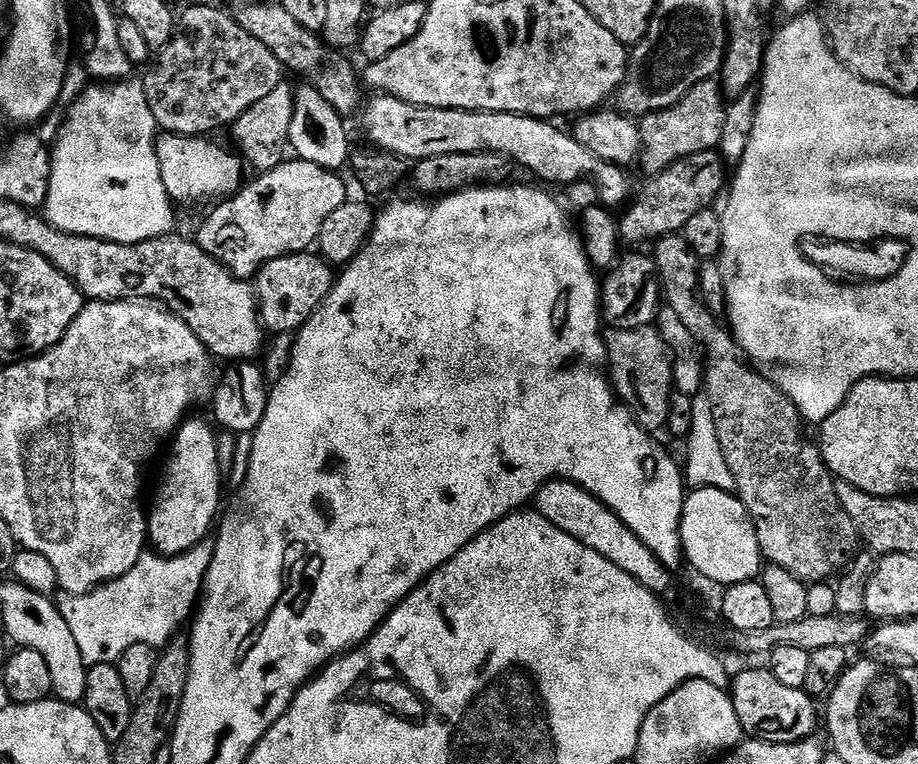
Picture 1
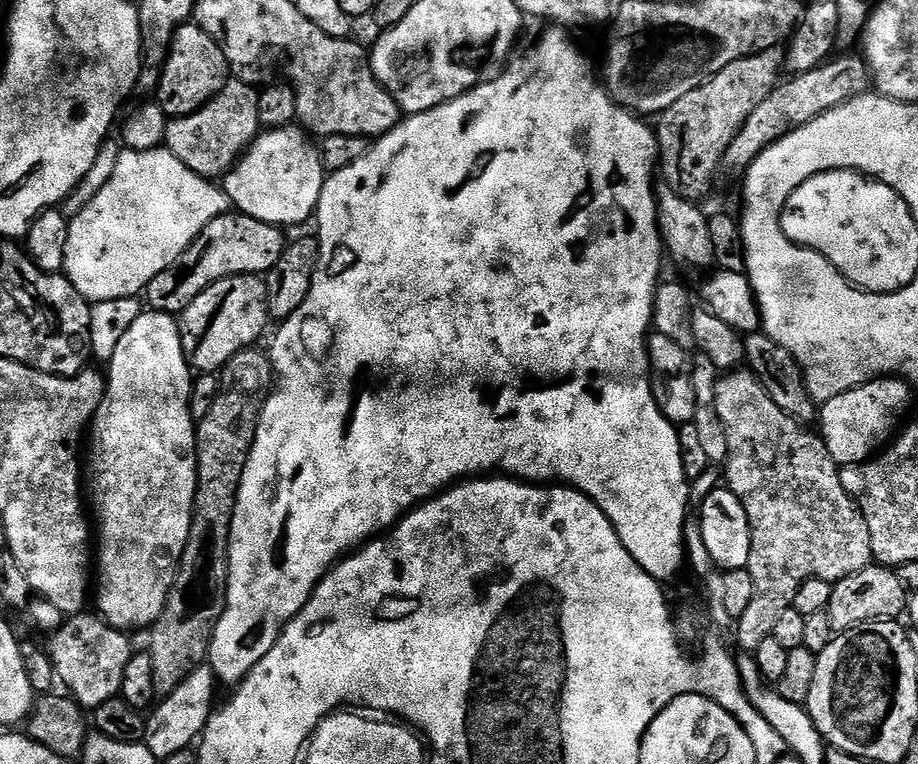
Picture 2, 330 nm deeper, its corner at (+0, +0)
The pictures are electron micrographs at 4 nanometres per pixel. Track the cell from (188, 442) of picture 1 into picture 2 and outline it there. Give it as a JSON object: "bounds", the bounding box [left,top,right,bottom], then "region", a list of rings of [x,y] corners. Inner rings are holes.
{"bounds":[86,310,197,634],"region":[[[151,310],[141,311],[138,318],[134,318],[133,324],[130,326],[130,330],[126,330],[126,334],[122,334],[122,342],[118,342],[118,350],[112,356],[110,361],[110,367],[106,372],[106,387],[104,389],[104,401],[98,406],[96,416],[91,422],[91,427],[96,428],[96,437],[92,440],[92,473],[87,473],[86,476],[86,488],[92,491],[92,504],[96,507],[96,520],[100,523],[100,589],[95,589],[94,592],[94,604],[98,609],[99,615],[103,620],[112,628],[116,628],[120,632],[125,634],[132,634],[135,628],[144,628],[144,630],[151,629],[152,625],[155,624],[156,619],[162,614],[162,610],[166,606],[168,601],[168,595],[172,589],[172,584],[176,581],[176,571],[180,568],[180,559],[182,554],[186,550],[186,542],[190,538],[190,526],[192,525],[192,507],[194,506],[194,498],[196,497],[196,426],[197,421],[192,419],[192,411],[190,410],[190,398],[192,397],[192,385],[194,383],[194,370],[188,365],[188,359],[186,354],[182,350],[182,338],[180,337],[180,326],[175,315],[166,312],[154,312]]]}

